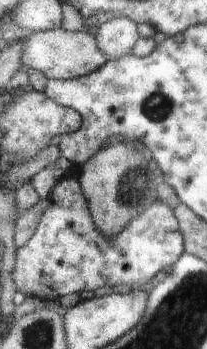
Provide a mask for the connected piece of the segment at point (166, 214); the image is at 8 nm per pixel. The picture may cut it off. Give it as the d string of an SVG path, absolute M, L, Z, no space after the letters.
M66 179L60 182L49 195L51 206L44 214L38 231L26 247L18 249L18 263L16 266L16 281L18 290L26 296L39 296L42 300L53 299L57 302L61 298L85 290L97 290L103 286L131 286L139 289L147 284L159 270L165 270L185 252L185 242L180 226L177 226L176 216L171 208L161 202L154 202L138 217L135 217L117 237L109 238L94 225L89 199L85 194L82 182L76 179Z

